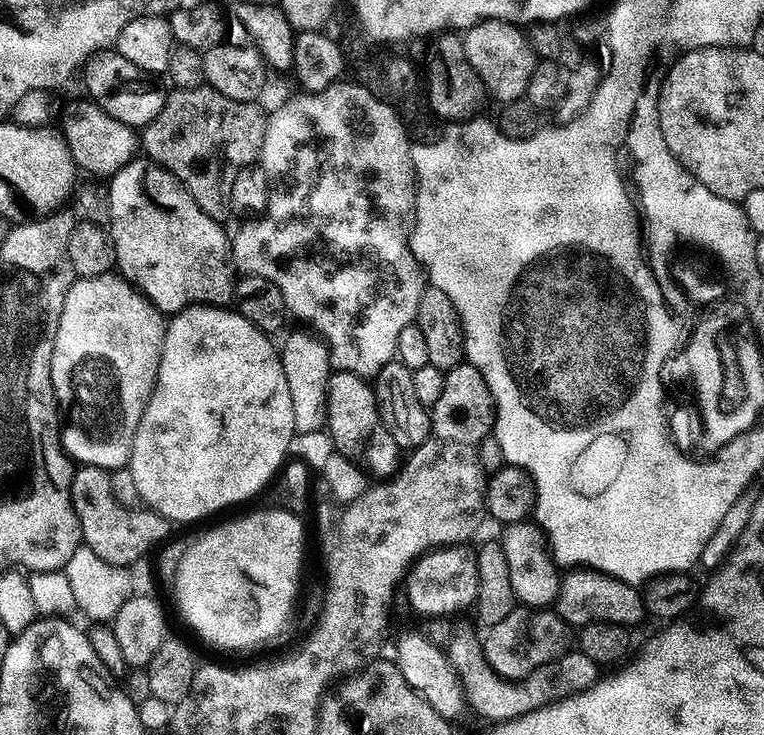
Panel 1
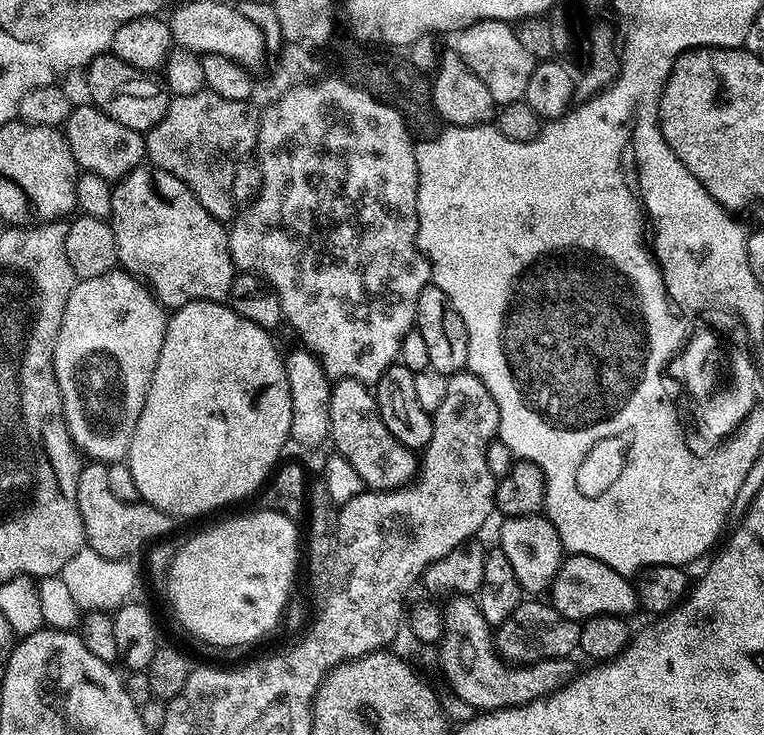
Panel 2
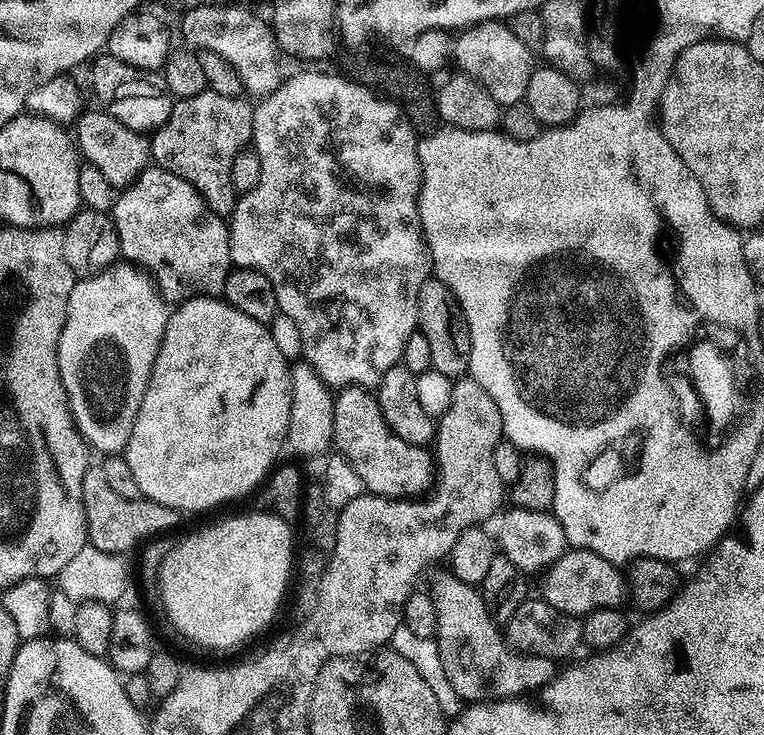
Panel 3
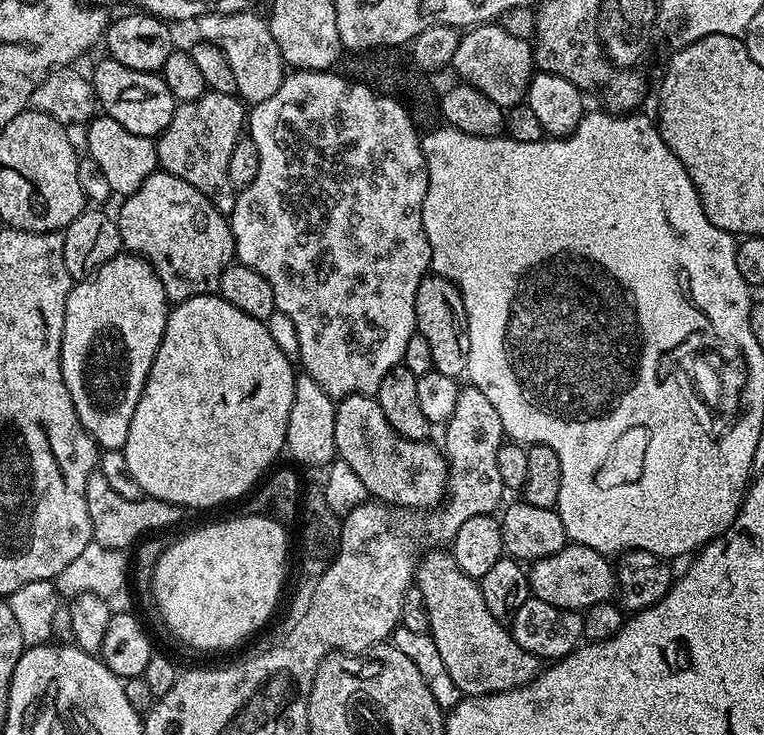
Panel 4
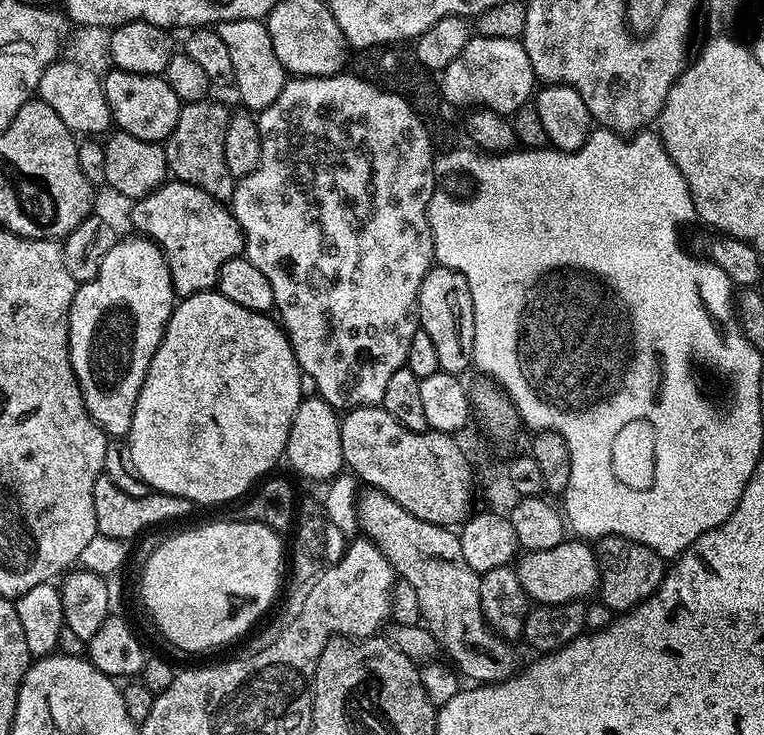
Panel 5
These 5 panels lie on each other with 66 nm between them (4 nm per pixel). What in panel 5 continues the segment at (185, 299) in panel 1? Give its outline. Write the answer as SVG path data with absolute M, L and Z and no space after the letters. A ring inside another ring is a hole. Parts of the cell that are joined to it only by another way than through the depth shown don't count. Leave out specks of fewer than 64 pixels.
M173 179L155 188L149 196L135 201L132 207L132 224L137 228L141 237L150 239L164 251L164 257L170 270L172 288L177 297L193 296L216 288L216 279L225 262L230 258L241 255L244 251L244 232L238 226L231 207L215 200L210 194L198 190L180 180Z

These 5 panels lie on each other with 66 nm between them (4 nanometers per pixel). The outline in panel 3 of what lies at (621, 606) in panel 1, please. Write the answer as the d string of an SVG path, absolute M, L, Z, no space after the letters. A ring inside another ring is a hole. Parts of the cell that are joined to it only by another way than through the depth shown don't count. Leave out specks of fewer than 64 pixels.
M585 548L566 550L554 561L542 576L544 592L542 598L554 610L567 616L586 617L599 608L621 607L626 600L626 576L617 565Z

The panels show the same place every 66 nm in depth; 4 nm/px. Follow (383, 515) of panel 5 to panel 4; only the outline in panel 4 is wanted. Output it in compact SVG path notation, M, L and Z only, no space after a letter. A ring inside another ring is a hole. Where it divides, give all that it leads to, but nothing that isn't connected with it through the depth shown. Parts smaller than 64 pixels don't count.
M428 550L416 565L414 586L422 590L422 599L426 601L426 610L430 614L428 632L446 664L451 678L464 696L489 696L499 692L508 692L512 688L520 688L535 680L542 671L542 661L539 656L530 654L514 642L511 631L490 610L486 610L486 598L482 598L479 583L473 577L467 576L460 569L458 562L448 550Z

